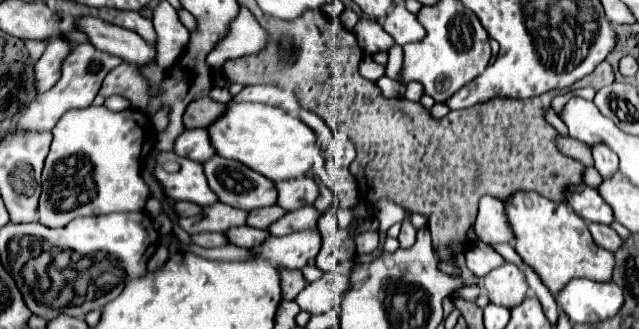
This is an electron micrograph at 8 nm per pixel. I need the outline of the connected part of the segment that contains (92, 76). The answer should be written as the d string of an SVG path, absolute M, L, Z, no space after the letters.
M91 44L73 46L71 52L67 54L67 60L63 60L59 82L51 90L47 90L45 94L35 98L35 102L19 118L19 128L23 128L23 130L53 130L53 126L59 122L59 118L67 110L91 106L93 98L97 96L97 92L101 88L103 78L107 76L107 72L111 72L119 64L123 64L123 60L119 60L117 56L111 56L107 52L99 52Z

